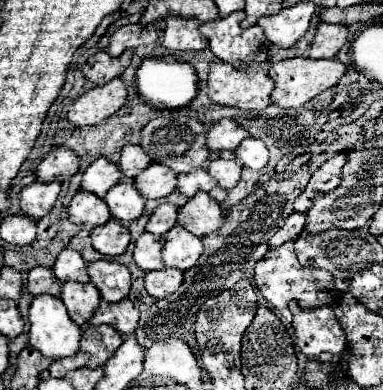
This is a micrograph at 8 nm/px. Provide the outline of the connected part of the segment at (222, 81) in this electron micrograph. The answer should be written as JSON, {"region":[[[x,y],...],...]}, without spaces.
{"region":[[[265,61],[263,65],[257,65],[255,69],[235,69],[229,63],[213,63],[211,71],[209,71],[209,99],[217,105],[229,105],[229,107],[239,107],[243,111],[251,111],[251,109],[265,109],[267,105],[271,105],[271,91],[273,91],[273,79],[269,77],[269,67],[271,63]]]}

